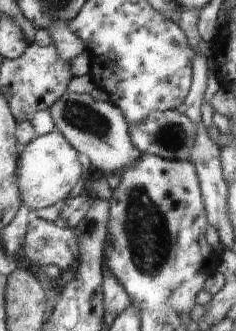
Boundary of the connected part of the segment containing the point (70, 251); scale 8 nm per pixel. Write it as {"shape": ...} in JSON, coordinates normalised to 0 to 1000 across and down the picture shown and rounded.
{"shape":[[[182,656],[119,674],[97,749],[106,776],[157,810],[242,801],[258,819],[292,813],[339,767],[314,692]]]}

